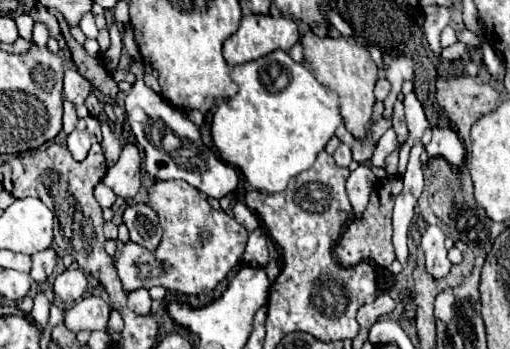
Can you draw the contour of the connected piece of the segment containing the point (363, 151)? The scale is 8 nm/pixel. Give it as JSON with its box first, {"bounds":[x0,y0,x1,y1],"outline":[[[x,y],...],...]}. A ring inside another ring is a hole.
{"bounds":[337,128,377,164],"outline":[[[337,128],[337,138],[351,148],[351,152],[355,154],[355,158],[353,158],[355,162],[365,164],[365,162],[369,162],[373,158],[373,152],[375,152],[377,142],[371,140],[371,136],[367,136],[363,142],[357,142],[345,128]]]}

